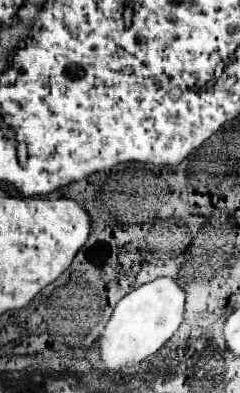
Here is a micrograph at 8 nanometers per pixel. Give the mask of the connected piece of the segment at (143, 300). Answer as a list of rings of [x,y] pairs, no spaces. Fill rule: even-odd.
[[[158,277],[142,287],[130,291],[122,301],[118,301],[106,329],[100,337],[100,355],[104,371],[110,375],[122,373],[126,367],[150,359],[156,351],[174,335],[180,325],[180,311],[184,311],[186,293],[172,277]]]

